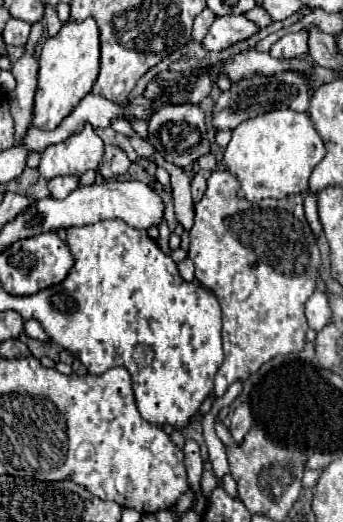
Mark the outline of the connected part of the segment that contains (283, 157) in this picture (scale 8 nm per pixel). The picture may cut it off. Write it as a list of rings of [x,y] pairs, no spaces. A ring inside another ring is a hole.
[[[276,109],[270,113],[262,113],[258,117],[246,119],[242,125],[238,125],[232,131],[232,139],[224,151],[222,163],[224,163],[226,171],[232,173],[234,177],[238,177],[238,181],[240,181],[238,197],[248,199],[248,201],[260,201],[266,197],[284,199],[294,193],[306,193],[308,177],[310,177],[312,169],[324,159],[324,155],[326,155],[324,143],[306,113],[298,113],[292,109]]]

